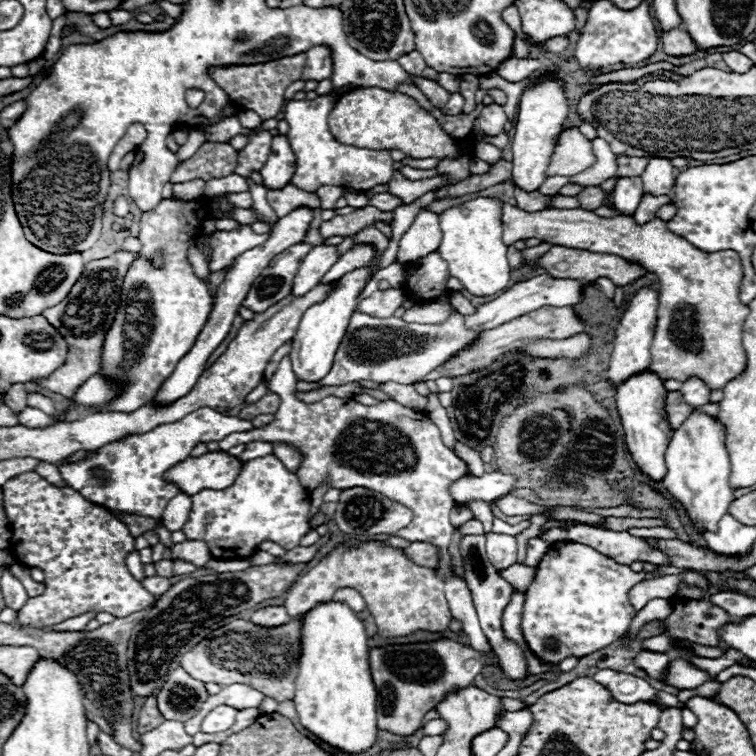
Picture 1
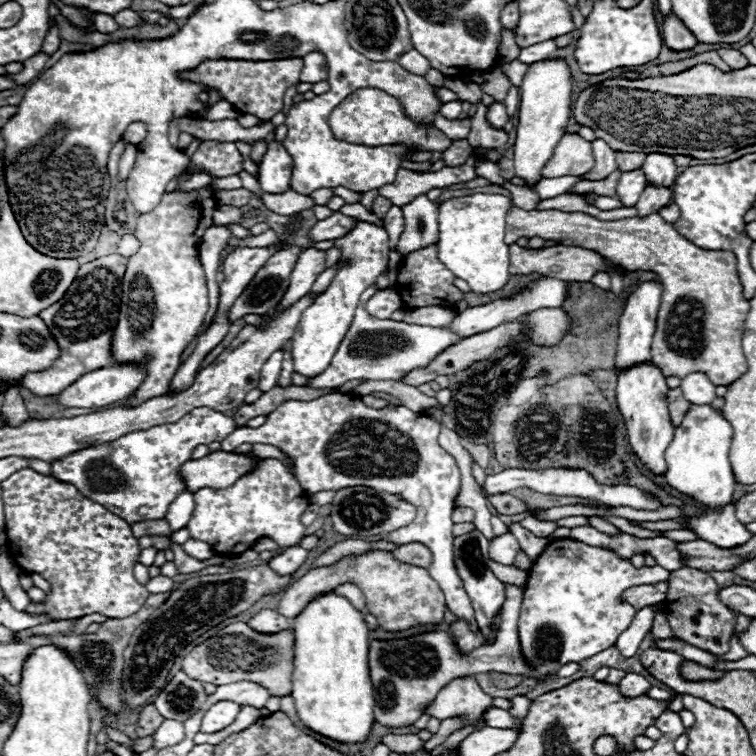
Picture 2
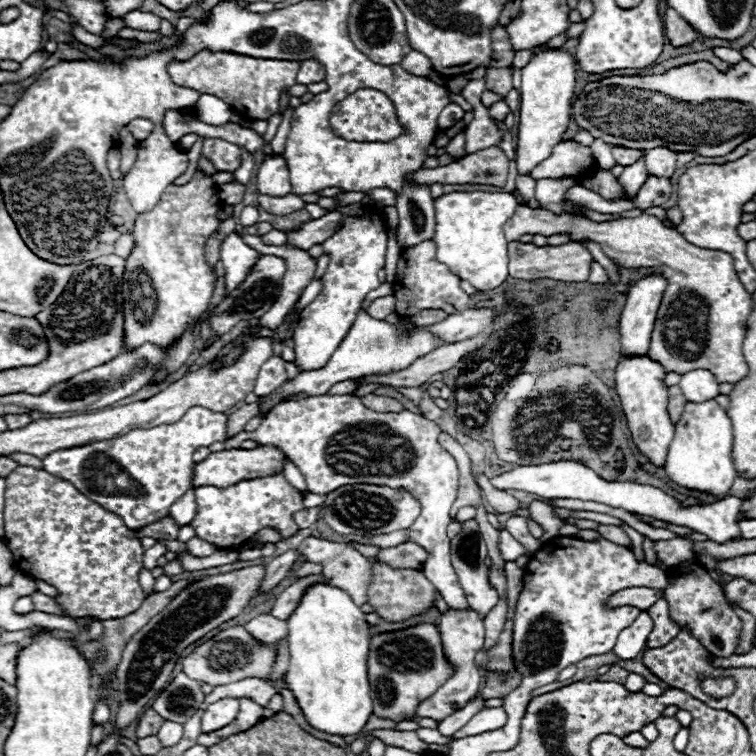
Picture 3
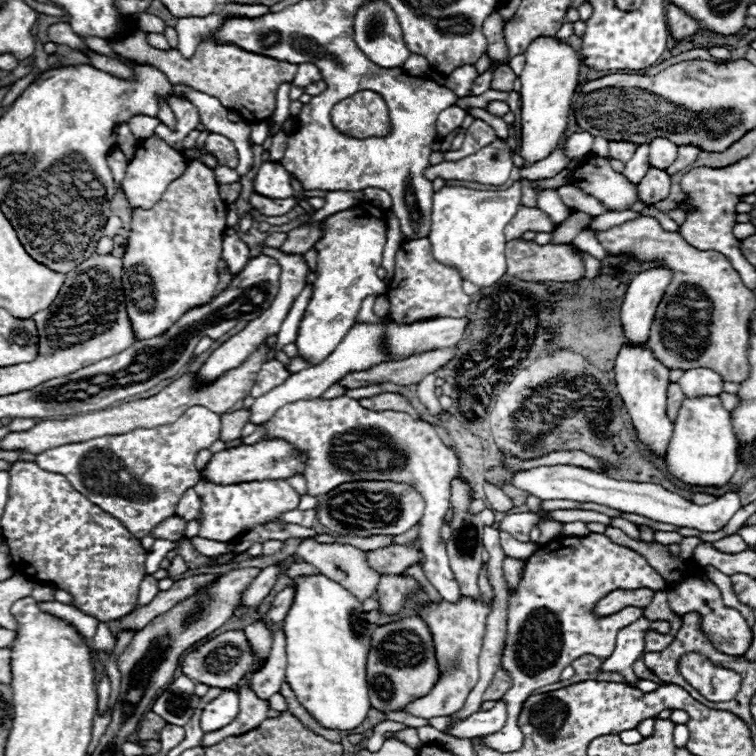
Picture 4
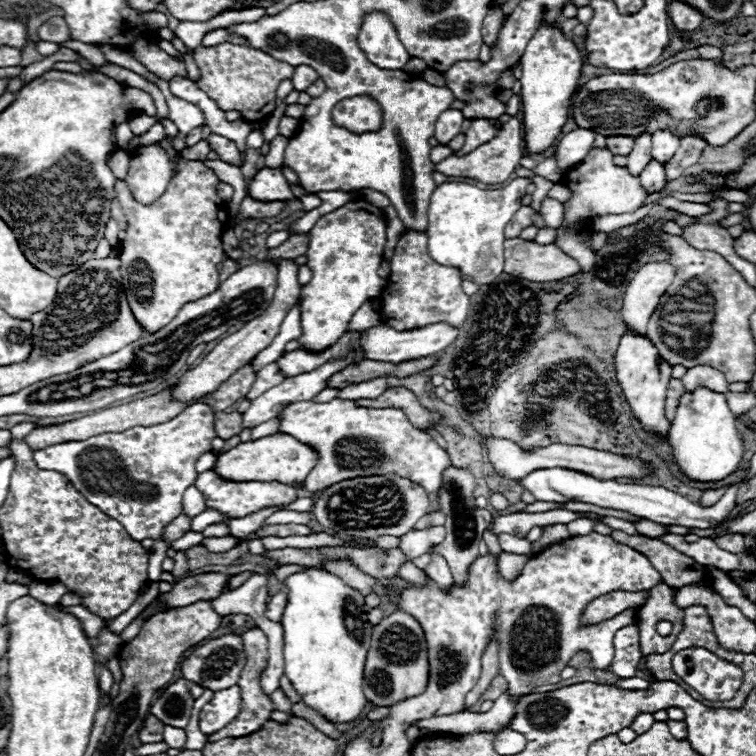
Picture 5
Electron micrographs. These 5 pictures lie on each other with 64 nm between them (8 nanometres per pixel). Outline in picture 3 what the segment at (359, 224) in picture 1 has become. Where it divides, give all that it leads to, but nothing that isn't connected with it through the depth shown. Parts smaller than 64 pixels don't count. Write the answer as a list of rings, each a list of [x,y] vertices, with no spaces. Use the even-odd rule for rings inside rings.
[[[328,212],[326,216],[322,216],[318,220],[306,222],[300,230],[288,232],[286,244],[300,248],[300,250],[308,250],[310,246],[320,244],[326,238],[330,238],[338,230],[338,226],[340,226],[340,212]]]

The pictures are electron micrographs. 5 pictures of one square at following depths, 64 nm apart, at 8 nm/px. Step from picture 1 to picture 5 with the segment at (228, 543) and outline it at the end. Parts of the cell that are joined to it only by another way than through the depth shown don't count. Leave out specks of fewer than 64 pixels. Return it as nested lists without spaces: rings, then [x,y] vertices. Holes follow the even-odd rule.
[[[214,470],[198,474],[194,486],[204,494],[206,506],[216,508],[232,518],[242,518],[246,514],[252,514],[266,506],[278,506],[278,504],[290,504],[296,500],[296,490],[282,482],[232,482],[220,478]],[[212,524],[212,526],[206,526],[206,528],[202,530],[202,534],[204,534],[204,538],[220,538],[220,536],[230,534],[230,530],[228,530],[228,526],[224,526],[224,524]]]

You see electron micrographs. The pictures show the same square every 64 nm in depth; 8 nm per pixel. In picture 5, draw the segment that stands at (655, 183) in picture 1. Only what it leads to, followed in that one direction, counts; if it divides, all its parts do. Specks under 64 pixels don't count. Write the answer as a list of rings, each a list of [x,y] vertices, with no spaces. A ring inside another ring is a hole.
[[[658,130],[654,136],[652,136],[652,158],[656,158],[658,162],[668,162],[676,148],[680,144],[680,138],[676,134],[672,134],[670,130]]]

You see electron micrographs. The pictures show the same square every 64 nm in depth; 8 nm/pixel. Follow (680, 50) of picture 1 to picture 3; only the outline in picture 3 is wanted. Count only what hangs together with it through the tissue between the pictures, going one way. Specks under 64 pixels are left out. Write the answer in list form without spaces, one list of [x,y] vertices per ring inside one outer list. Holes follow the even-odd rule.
[[[666,8],[664,12],[664,30],[672,46],[684,46],[698,38],[698,32],[674,8]]]

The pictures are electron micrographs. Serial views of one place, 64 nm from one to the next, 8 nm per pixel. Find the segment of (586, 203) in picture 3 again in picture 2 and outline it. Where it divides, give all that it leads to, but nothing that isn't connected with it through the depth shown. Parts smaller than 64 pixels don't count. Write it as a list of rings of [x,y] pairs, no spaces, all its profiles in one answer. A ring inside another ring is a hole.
[[[596,196],[592,206],[596,206],[598,210],[616,210],[616,208],[622,208],[618,198],[610,198],[610,196]]]

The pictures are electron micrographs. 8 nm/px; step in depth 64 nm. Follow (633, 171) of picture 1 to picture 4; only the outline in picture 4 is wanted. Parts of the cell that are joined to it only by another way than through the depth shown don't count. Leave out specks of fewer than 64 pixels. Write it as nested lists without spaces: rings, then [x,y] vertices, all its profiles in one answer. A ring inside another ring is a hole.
[[[608,142],[610,144],[610,156],[628,162],[636,150],[636,146],[632,142]]]

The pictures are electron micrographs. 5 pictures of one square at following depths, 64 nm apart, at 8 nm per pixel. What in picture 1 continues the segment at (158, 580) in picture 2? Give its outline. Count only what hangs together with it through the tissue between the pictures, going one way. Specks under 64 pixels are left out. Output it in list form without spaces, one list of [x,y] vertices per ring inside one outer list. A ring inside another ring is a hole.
[[[152,576],[152,578],[144,578],[144,580],[142,580],[142,586],[144,586],[146,590],[150,590],[154,596],[160,596],[160,594],[164,594],[166,590],[170,590],[172,582],[166,580],[166,578]]]

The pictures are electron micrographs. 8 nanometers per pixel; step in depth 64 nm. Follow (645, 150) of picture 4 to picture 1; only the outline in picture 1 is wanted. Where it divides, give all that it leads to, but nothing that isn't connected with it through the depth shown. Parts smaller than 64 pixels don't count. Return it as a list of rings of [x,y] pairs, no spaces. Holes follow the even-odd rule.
[[[618,178],[614,194],[612,194],[612,202],[614,208],[624,212],[624,214],[634,214],[640,198],[642,198],[644,190],[642,190],[642,178]]]

